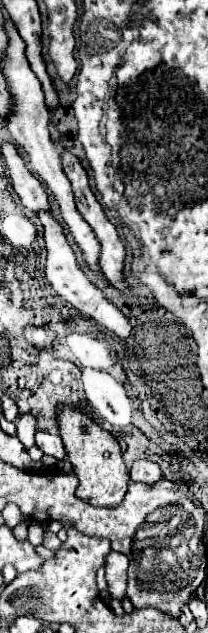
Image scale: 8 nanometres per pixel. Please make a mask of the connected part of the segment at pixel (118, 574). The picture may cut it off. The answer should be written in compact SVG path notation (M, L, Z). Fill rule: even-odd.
M110 552L106 556L106 580L108 580L108 592L112 598L122 600L126 596L126 568L128 568L128 558L118 552Z

